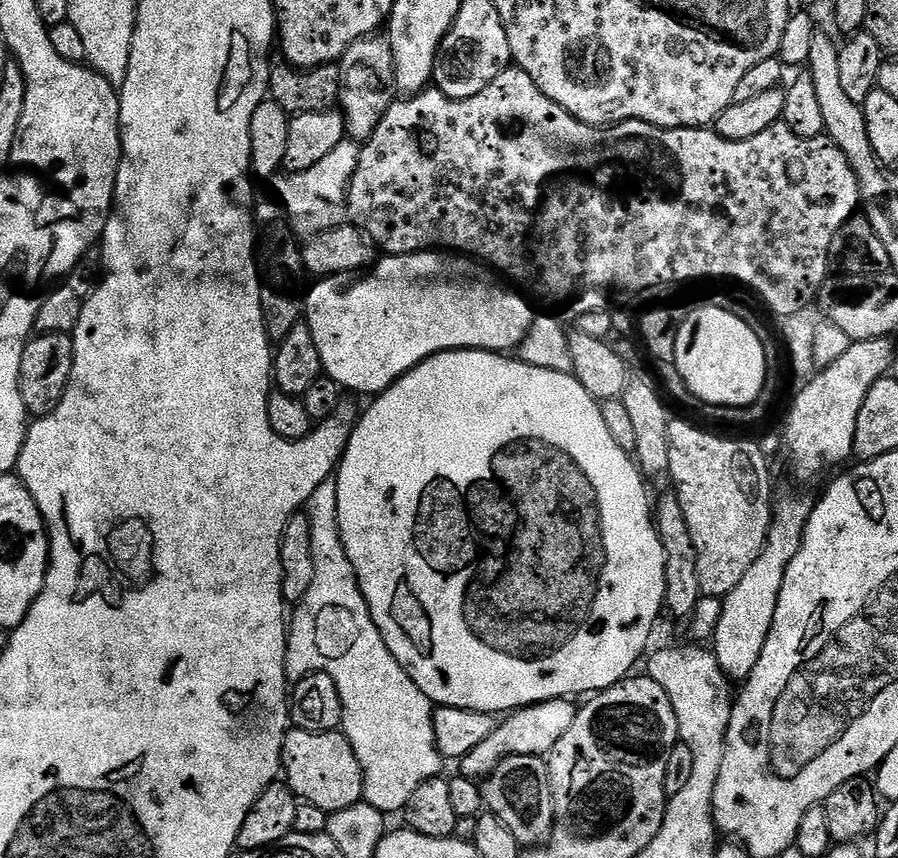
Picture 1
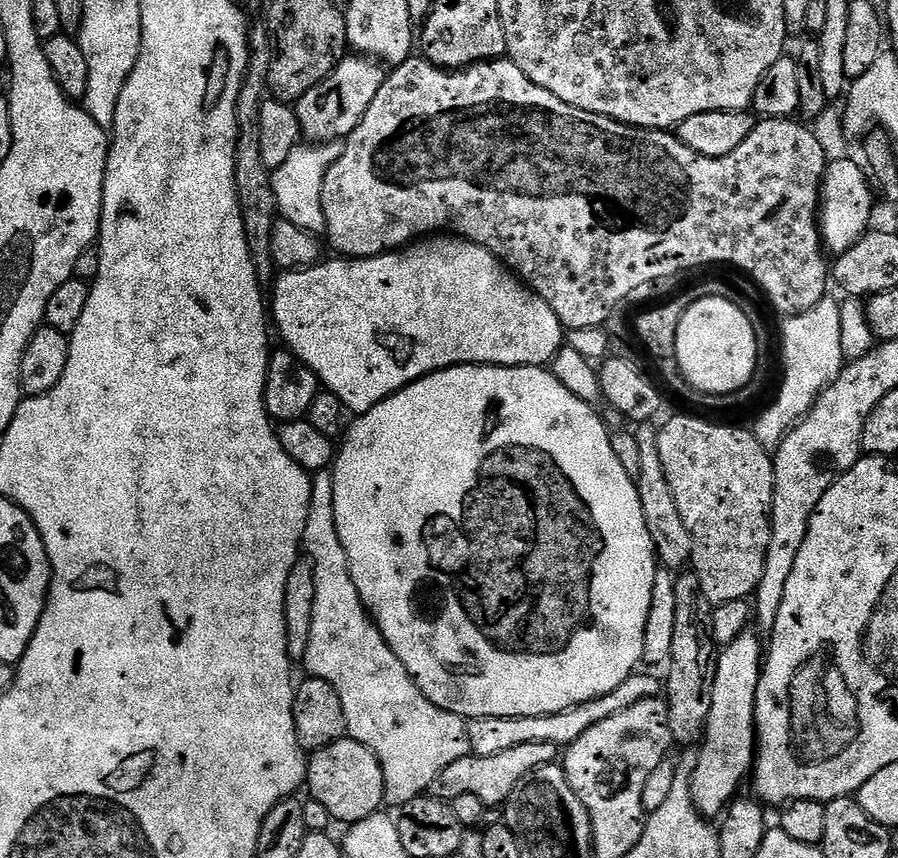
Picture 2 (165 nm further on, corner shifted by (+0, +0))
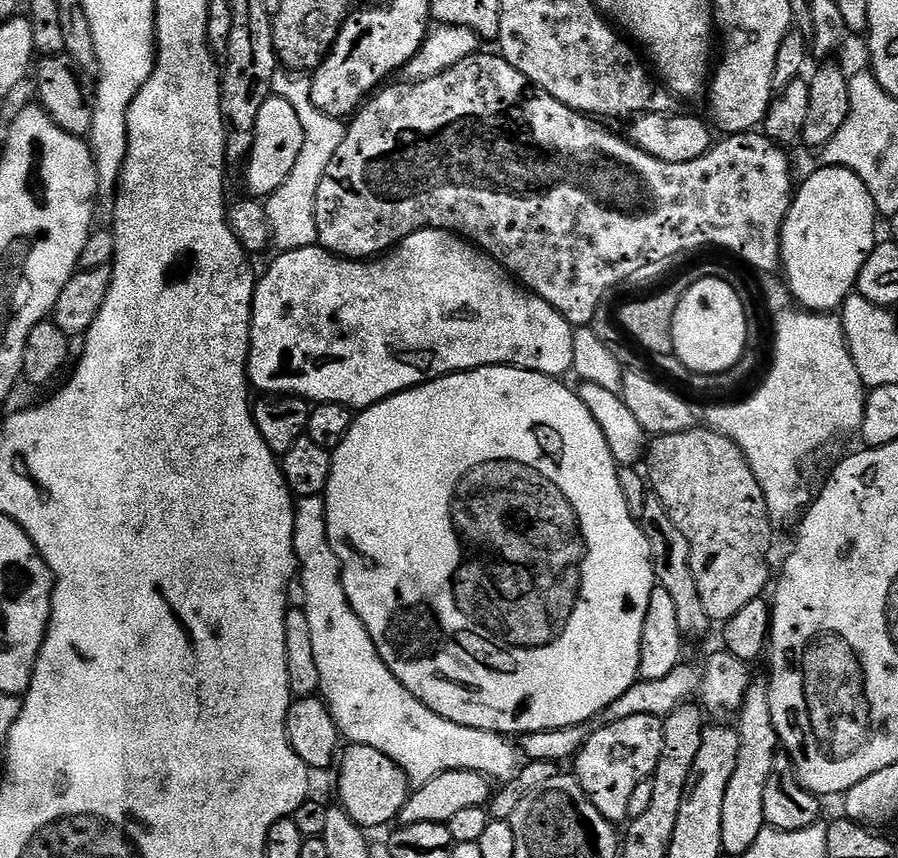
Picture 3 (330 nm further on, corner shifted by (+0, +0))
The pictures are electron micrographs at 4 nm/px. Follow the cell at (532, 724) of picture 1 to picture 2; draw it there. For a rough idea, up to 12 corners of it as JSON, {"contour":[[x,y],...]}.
{"contour":[[528,742],[450,762],[430,792],[502,806],[526,774],[555,764],[557,745]]}

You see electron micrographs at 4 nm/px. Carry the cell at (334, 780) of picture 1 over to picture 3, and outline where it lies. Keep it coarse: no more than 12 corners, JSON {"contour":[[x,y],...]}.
{"contour":[[374,746],[339,757],[338,804],[371,830],[399,817],[410,785]]}

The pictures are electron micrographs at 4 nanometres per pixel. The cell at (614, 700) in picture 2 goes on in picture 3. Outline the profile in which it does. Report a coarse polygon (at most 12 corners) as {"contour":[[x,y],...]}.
{"contour":[[727,650],[637,679],[586,724],[529,732],[529,761],[571,761],[603,725],[669,716],[695,701],[735,713],[754,679]]}

